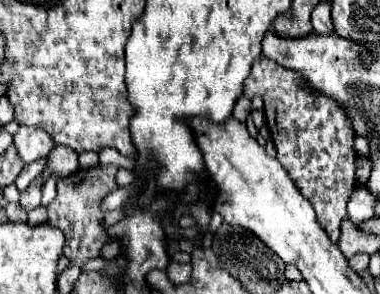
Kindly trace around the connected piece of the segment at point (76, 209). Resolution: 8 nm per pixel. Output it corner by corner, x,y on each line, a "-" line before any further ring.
95,165
91,169
79,169
75,175
63,177
57,183
57,197
49,203
47,215
53,227
61,229
65,235
65,251
63,255
69,259
69,265
83,267
89,259
97,259
101,247
111,241
107,235
107,227
119,223
125,213
123,211
101,211
101,201
107,193
119,189
115,181
115,173
119,167
115,165

